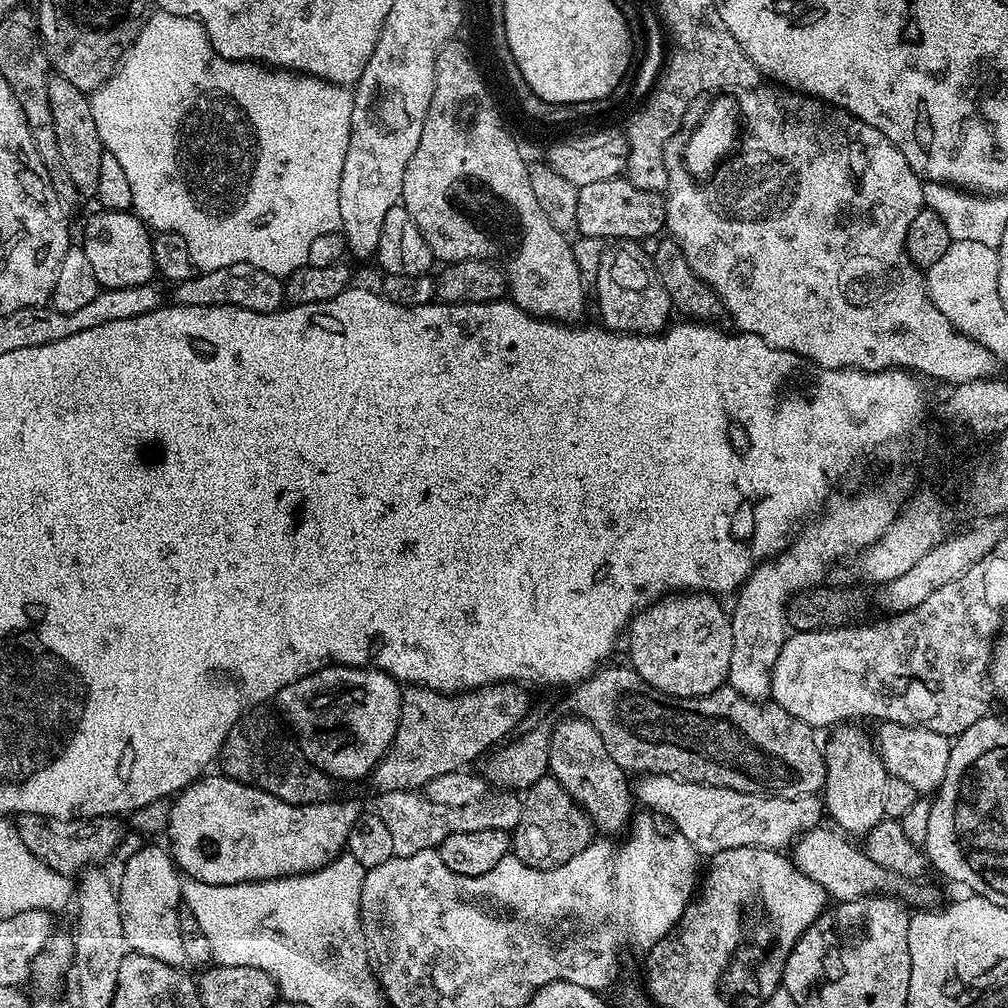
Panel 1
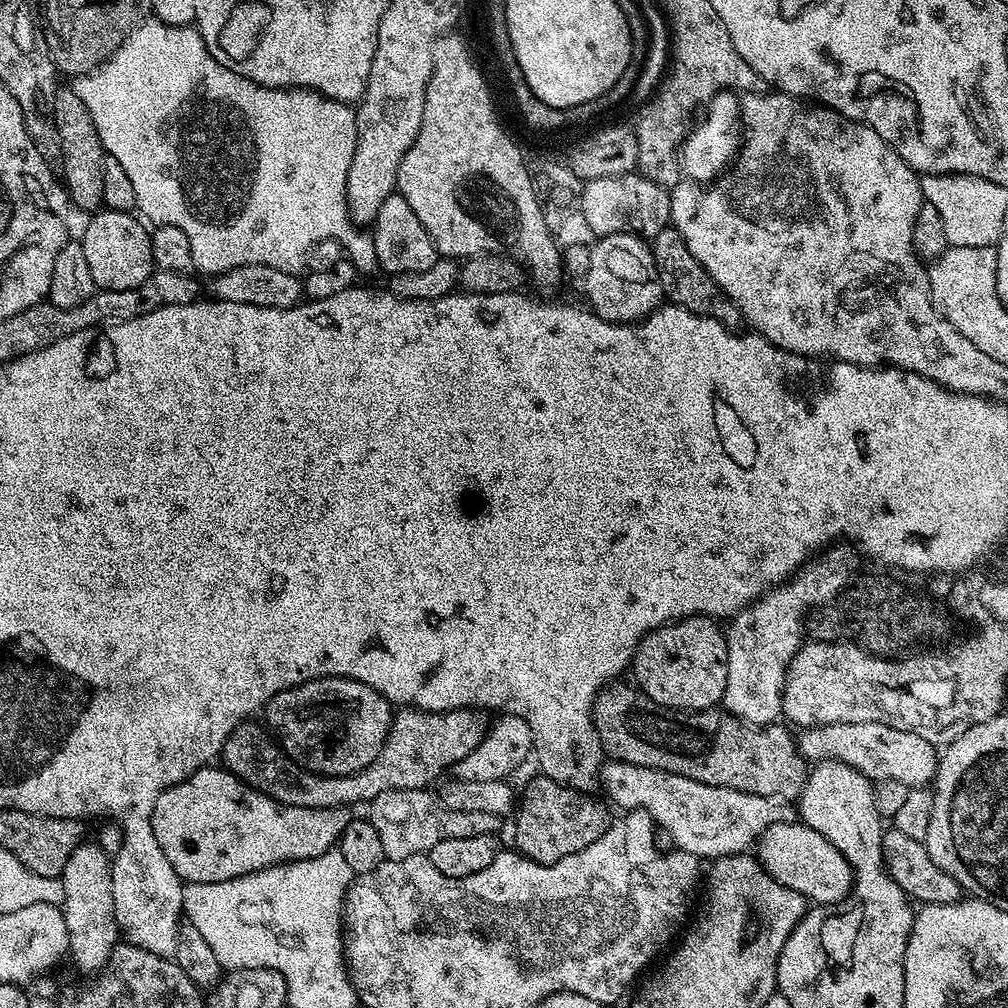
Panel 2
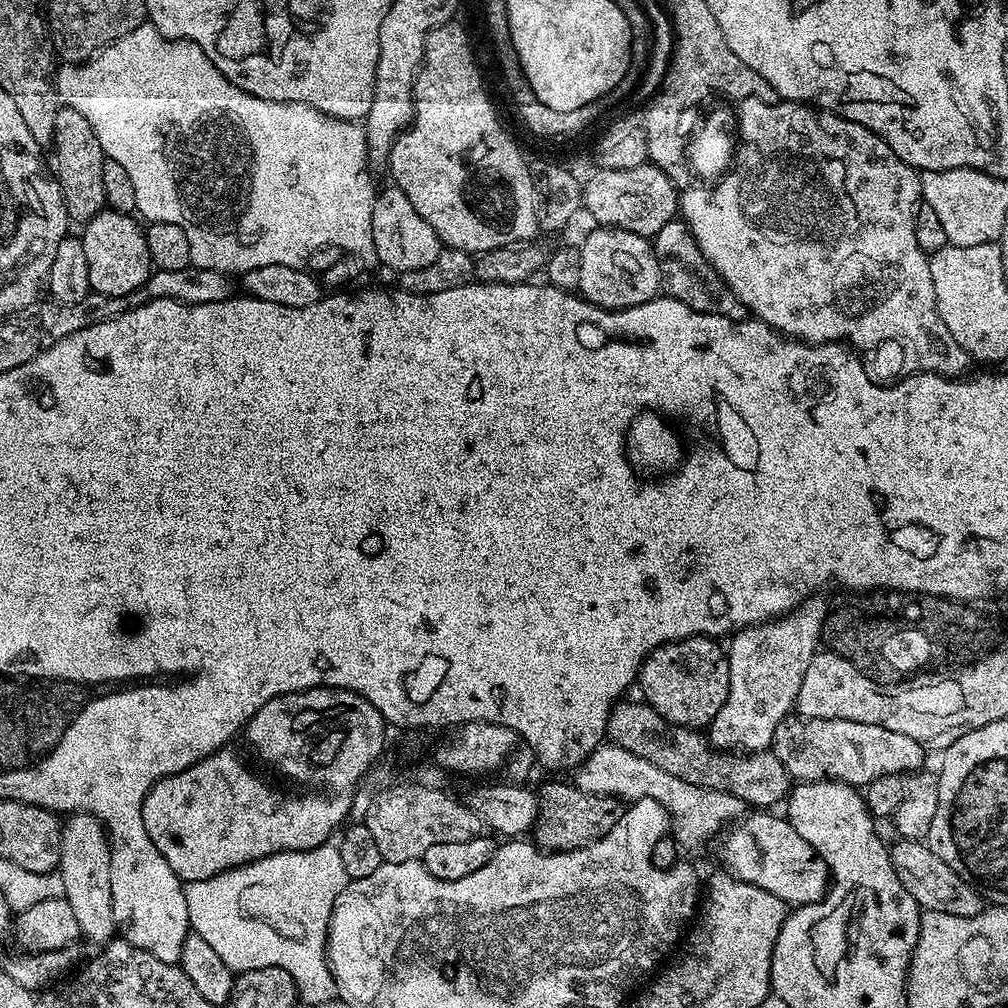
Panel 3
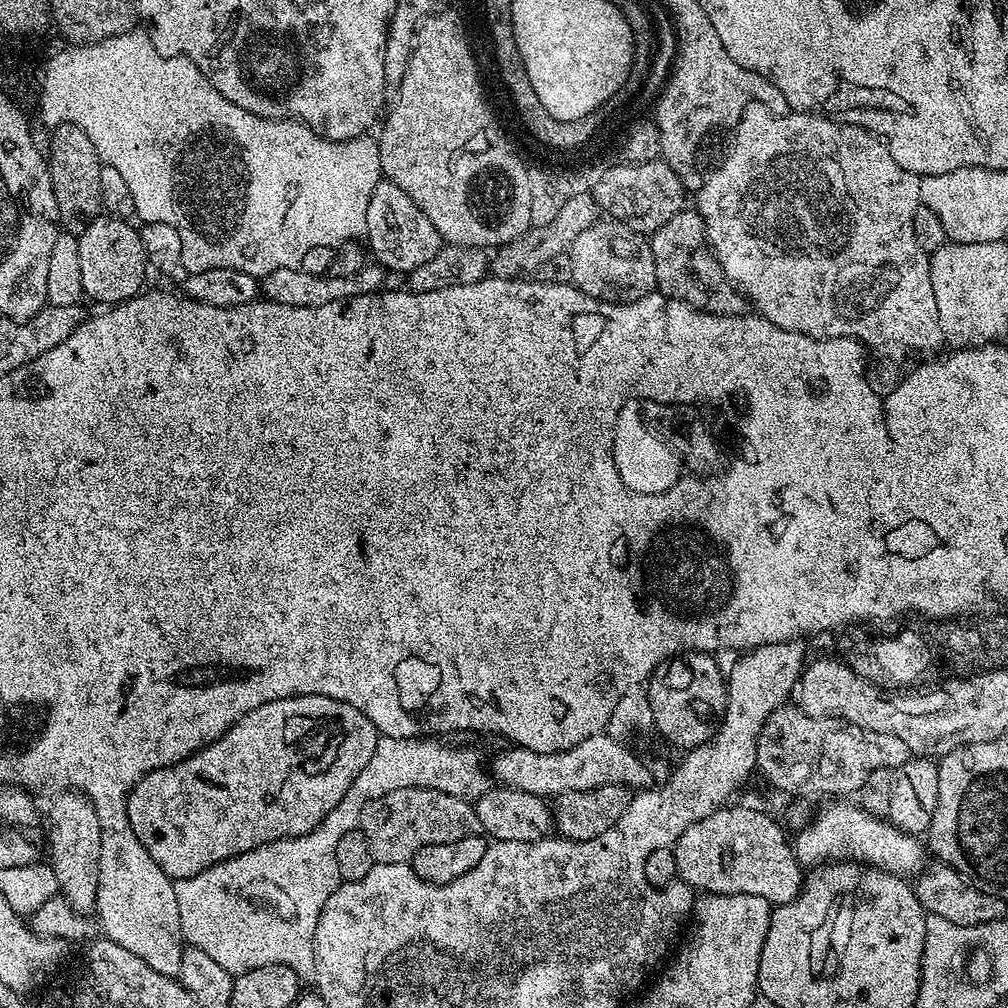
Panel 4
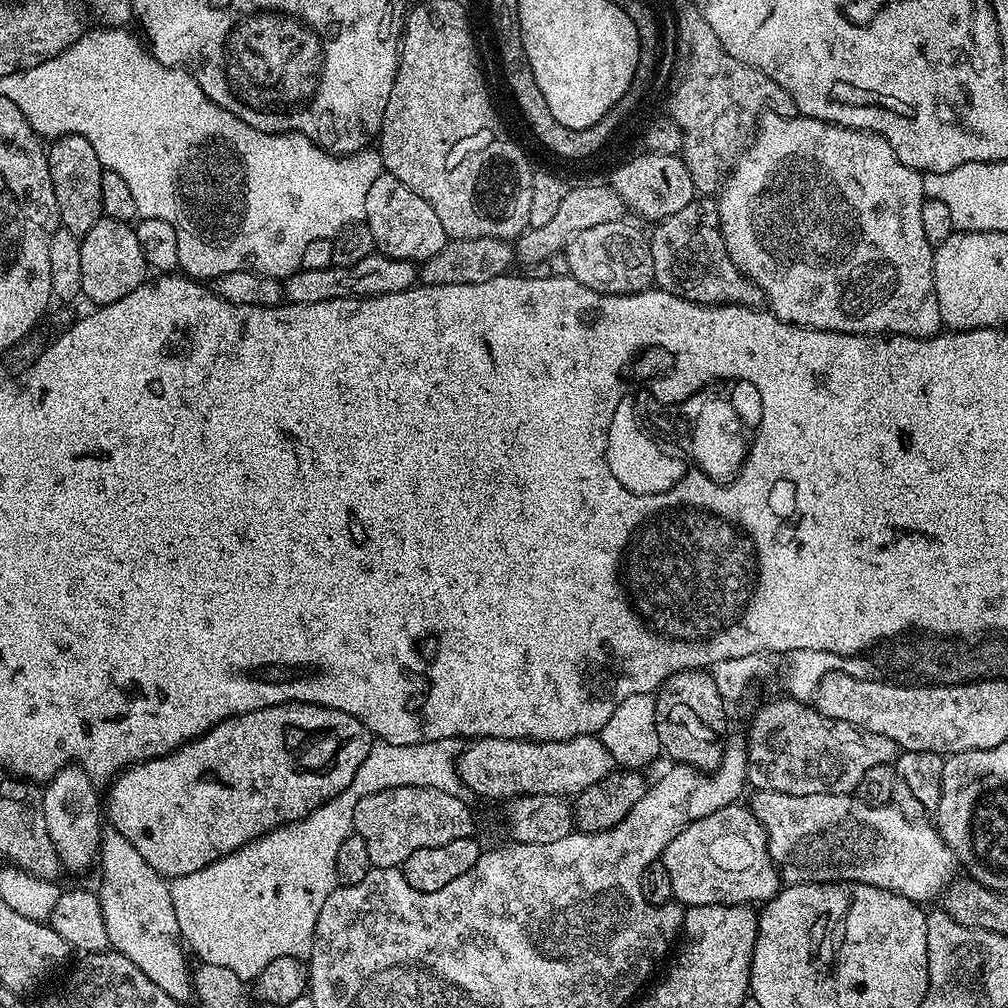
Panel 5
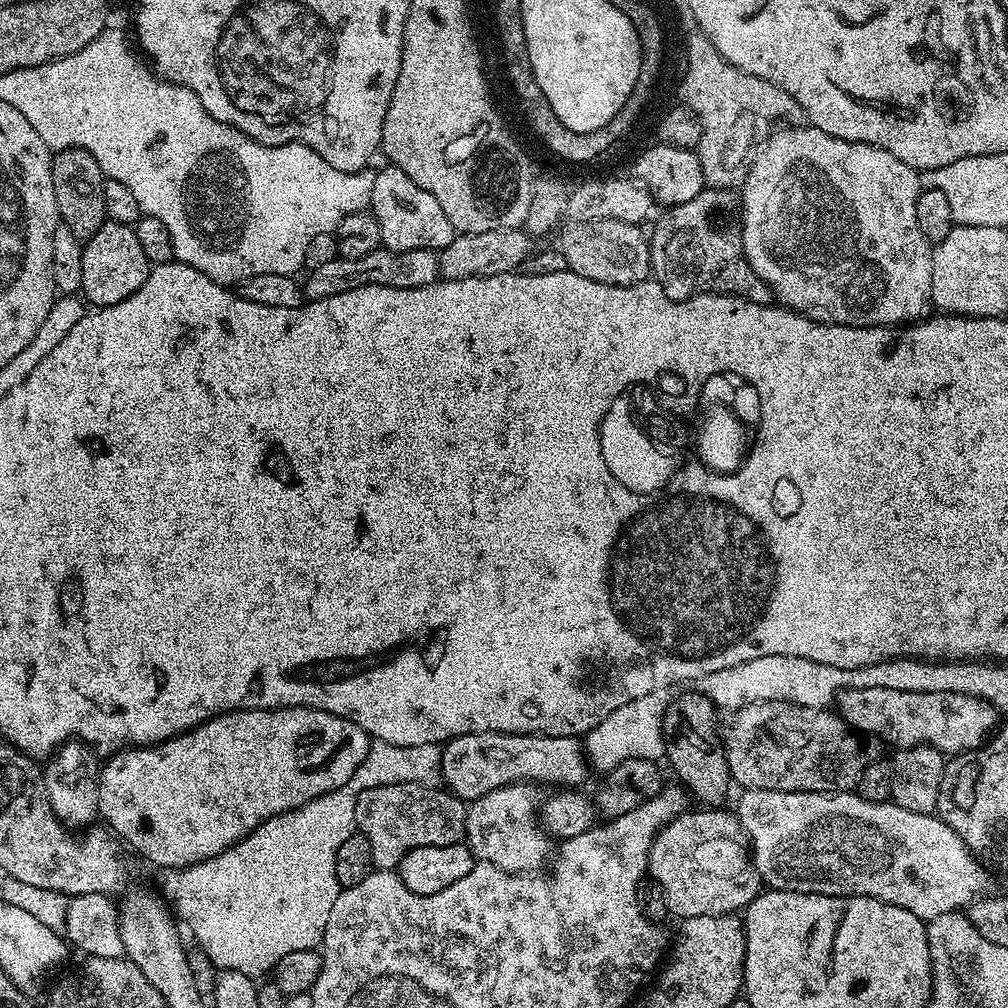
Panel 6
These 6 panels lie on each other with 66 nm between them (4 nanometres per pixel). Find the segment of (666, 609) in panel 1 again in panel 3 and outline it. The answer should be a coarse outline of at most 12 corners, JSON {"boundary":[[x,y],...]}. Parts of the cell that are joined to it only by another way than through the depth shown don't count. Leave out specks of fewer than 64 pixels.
{"boundary":[[711,636],[648,653],[643,699],[677,728],[707,729],[730,656]]}

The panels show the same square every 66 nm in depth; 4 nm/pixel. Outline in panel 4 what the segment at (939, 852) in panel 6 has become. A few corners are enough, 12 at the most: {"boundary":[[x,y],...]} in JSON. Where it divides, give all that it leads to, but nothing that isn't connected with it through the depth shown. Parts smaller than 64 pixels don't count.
{"boundary":[[859,803],[820,812],[794,840],[801,865],[847,858],[893,876],[926,848]]}

